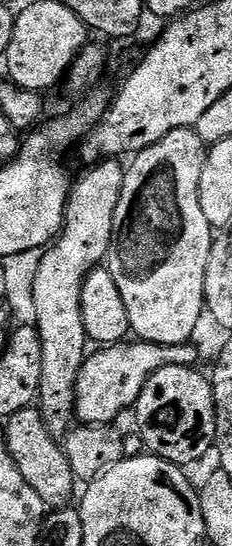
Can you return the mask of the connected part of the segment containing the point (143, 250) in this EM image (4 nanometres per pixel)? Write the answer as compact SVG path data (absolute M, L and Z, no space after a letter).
M190 128L187 130L176 130L167 136L163 136L163 140L151 144L151 148L132 155L130 162L133 163L128 163L125 179L123 180L123 192L119 196L119 204L115 208L113 245L107 259L107 269L110 276L115 280L115 284L119 287L119 296L123 296L123 304L127 308L127 316L129 317L130 331L142 342L154 342L160 346L186 345L192 339L189 337L196 332L197 325L201 322L201 314L203 318L206 313L205 277L207 276L209 260L215 253L215 245L213 246L215 227L209 223L207 216L203 216L203 204L199 204L199 180L203 176L203 164L205 163L206 153L207 143L198 136L196 129Z

